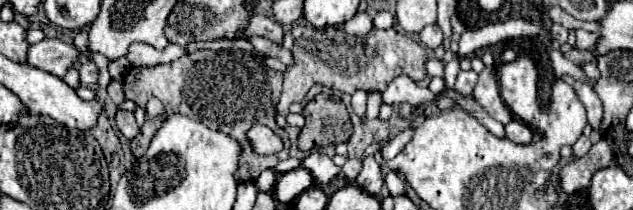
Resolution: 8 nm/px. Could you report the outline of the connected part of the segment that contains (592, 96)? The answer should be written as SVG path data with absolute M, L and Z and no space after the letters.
M562 75L560 79L566 81L566 83L572 83L572 85L576 87L576 91L578 91L578 95L580 95L580 99L582 99L586 111L588 111L588 123L592 125L594 131L600 131L600 129L602 129L602 119L604 119L604 107L602 107L600 97L598 97L588 85L578 83L578 81L576 81L574 77L570 77L570 75Z

